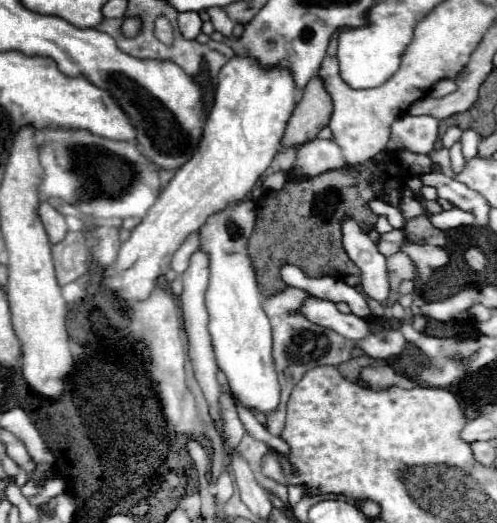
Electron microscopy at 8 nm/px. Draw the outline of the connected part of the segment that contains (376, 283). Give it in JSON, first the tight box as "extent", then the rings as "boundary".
{"extent":[342,218,390,304],"boundary":[[[352,218],[342,220],[342,246],[350,260],[362,270],[362,290],[384,304],[390,292],[386,258]]]}

